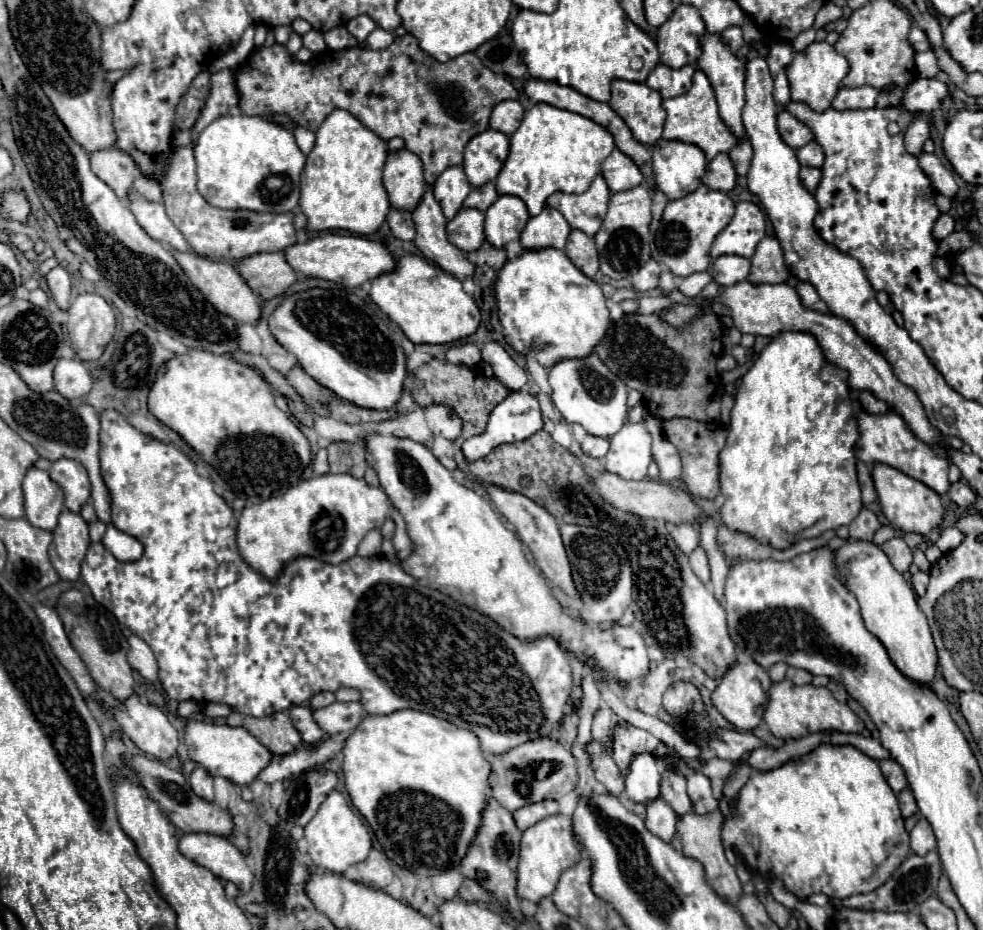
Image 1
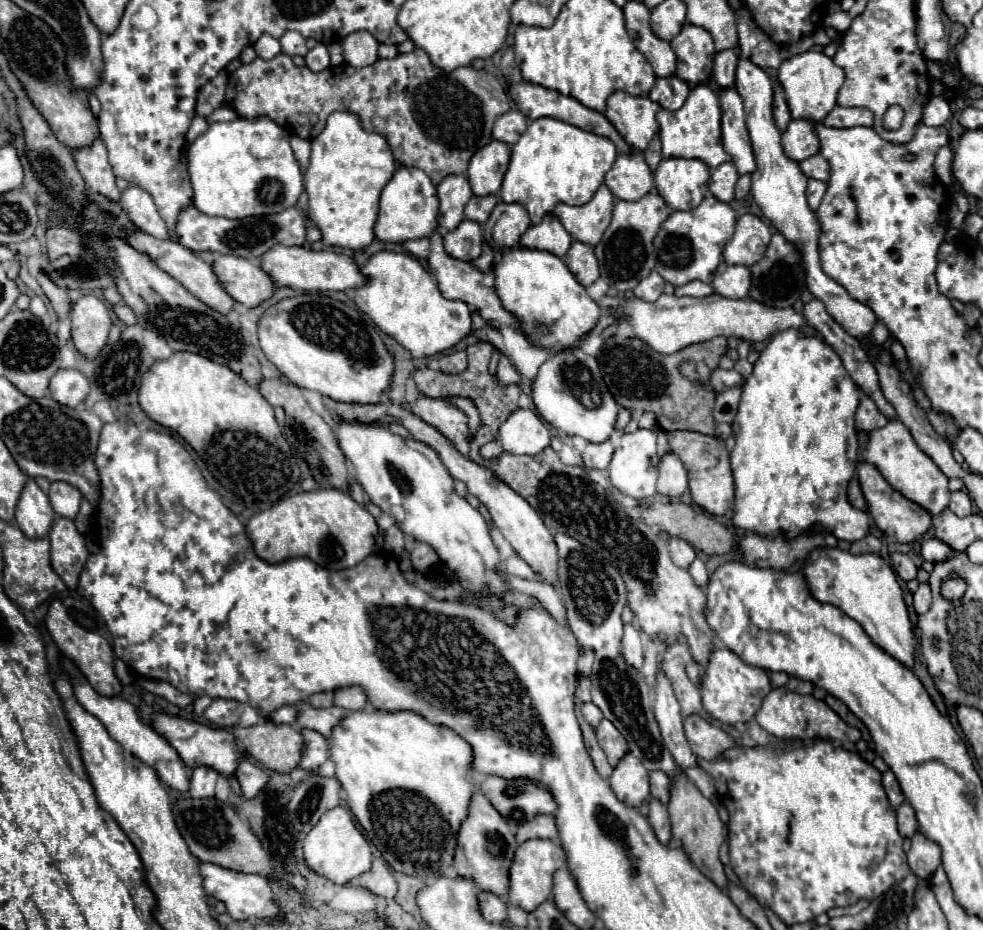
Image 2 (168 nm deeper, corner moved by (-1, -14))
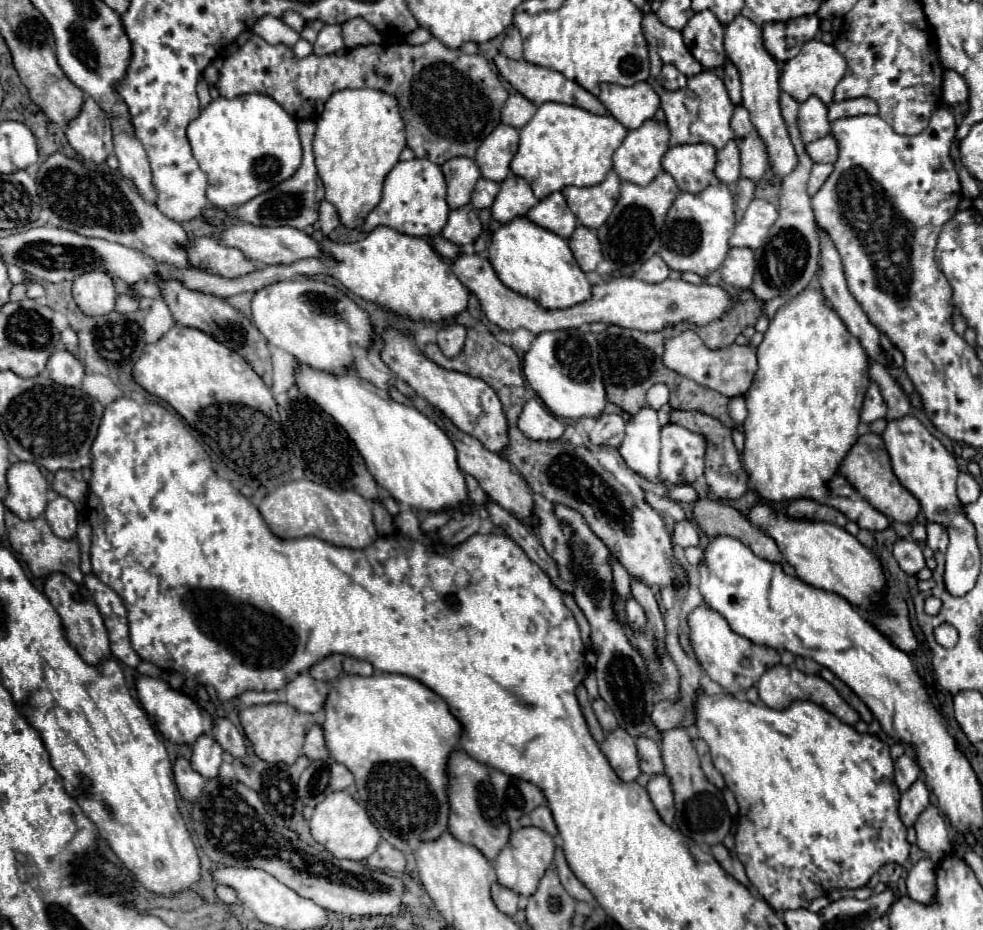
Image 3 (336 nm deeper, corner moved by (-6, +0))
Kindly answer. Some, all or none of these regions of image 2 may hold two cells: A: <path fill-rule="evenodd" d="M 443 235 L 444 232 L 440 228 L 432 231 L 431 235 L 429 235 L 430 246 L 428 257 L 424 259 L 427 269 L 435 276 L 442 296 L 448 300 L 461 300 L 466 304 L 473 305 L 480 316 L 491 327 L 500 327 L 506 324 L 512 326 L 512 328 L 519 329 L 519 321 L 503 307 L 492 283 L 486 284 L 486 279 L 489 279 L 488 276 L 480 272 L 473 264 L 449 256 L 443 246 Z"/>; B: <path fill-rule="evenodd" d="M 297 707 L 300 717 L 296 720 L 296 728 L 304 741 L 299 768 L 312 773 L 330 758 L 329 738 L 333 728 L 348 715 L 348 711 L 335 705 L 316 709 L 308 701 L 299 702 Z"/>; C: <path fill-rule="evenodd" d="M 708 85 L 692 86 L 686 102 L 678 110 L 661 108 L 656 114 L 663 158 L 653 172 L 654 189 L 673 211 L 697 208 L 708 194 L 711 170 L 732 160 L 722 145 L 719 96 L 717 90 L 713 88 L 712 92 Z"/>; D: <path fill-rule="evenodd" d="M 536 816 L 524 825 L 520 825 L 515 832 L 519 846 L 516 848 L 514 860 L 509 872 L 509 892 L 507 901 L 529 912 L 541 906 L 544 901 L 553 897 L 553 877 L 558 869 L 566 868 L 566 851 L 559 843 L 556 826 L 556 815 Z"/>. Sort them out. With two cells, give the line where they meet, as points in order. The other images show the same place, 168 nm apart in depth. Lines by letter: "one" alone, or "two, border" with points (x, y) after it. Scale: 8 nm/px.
A: one
B: two, border (299, 729), (302, 727), (314, 729), (328, 739)
C: two, border (663, 158), (677, 156), (700, 159), (710, 171)
D: two, border (558, 843), (547, 838), (530, 838), (519, 844)

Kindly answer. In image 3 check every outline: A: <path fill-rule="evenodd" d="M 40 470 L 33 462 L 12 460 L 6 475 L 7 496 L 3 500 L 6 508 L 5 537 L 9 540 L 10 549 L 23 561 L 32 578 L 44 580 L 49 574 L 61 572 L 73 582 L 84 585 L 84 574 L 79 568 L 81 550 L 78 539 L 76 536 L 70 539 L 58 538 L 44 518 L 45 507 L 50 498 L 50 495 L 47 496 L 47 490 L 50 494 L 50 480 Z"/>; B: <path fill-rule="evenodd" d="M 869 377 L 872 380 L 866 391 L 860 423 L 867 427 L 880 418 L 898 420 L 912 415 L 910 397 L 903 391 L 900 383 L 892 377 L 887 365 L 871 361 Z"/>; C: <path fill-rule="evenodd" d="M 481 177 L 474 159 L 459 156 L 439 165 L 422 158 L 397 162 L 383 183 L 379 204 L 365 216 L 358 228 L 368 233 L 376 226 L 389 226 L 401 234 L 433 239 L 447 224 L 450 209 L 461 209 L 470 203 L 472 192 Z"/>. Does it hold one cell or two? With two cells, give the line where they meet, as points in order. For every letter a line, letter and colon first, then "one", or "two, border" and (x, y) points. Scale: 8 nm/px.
A: two, border (6, 510), (12, 511), (23, 519), (43, 516)
B: two, border (872, 381), (877, 384), (881, 397), (886, 404), (886, 417)
C: two, border (441, 167), (446, 186), (445, 200), (449, 209)

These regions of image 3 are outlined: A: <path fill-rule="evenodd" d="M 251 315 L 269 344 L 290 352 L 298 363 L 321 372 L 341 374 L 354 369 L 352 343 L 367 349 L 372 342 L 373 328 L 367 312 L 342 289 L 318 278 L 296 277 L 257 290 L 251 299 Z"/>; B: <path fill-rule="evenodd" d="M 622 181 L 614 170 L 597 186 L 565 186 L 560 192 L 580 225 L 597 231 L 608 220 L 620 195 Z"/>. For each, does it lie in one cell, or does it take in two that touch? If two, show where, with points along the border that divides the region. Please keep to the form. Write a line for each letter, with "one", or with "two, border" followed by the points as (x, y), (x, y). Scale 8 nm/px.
A: one
B: one

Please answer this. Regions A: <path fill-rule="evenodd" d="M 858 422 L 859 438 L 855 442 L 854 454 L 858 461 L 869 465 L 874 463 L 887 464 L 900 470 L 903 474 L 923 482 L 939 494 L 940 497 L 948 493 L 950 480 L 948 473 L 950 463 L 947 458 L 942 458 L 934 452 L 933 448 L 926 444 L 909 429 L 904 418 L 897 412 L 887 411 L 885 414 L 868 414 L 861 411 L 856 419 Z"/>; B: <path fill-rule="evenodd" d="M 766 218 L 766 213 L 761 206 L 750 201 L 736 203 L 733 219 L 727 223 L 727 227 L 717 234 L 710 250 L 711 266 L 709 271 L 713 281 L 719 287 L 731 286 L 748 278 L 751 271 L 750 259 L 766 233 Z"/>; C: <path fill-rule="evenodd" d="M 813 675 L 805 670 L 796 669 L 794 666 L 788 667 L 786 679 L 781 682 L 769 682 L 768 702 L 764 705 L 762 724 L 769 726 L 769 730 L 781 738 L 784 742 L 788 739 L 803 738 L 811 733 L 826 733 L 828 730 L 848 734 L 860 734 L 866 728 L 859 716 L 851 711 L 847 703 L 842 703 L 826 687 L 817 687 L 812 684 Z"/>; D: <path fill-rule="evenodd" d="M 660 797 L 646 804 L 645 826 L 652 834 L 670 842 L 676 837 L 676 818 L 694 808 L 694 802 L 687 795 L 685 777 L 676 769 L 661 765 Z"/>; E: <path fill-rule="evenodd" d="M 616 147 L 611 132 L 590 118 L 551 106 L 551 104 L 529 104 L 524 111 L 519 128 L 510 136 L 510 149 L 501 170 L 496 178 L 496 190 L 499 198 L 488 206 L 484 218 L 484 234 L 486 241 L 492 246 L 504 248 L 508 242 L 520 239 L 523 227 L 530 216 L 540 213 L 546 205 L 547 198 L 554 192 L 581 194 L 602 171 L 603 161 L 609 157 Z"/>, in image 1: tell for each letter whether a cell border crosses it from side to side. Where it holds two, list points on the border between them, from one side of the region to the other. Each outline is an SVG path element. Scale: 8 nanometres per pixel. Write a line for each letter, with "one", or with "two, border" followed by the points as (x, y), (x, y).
A: one
B: two, border (749, 259), (735, 253), (725, 253), (716, 257), (711, 262)
C: two, border (785, 679), (790, 679), (795, 684), (811, 684)
D: two, border (659, 797), (669, 806), (677, 815)
E: two, border (500, 195), (504, 193), (516, 195), (524, 203), (530, 215)

